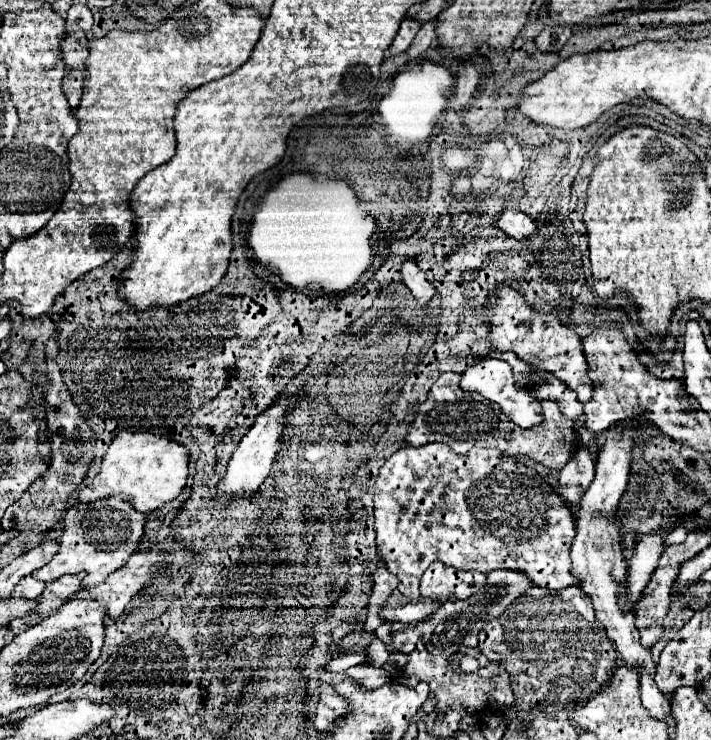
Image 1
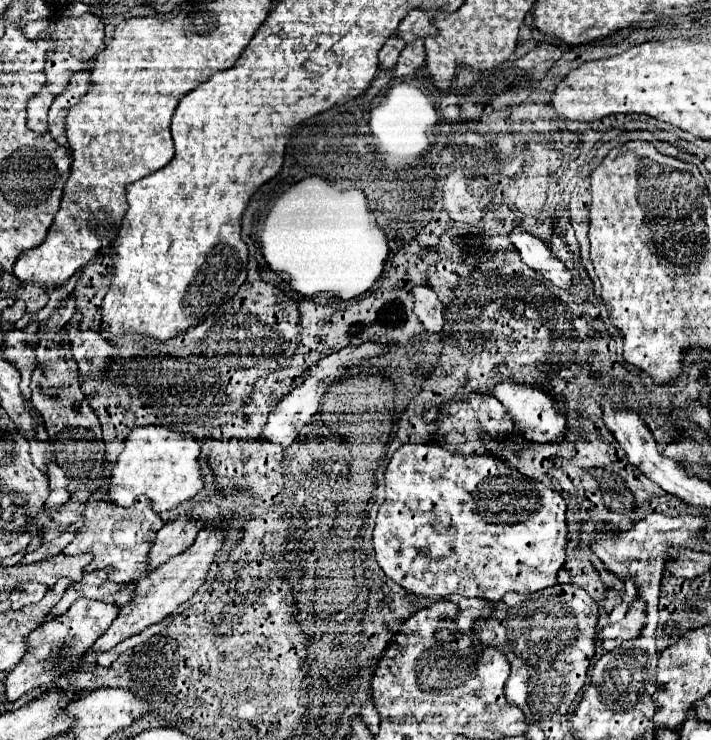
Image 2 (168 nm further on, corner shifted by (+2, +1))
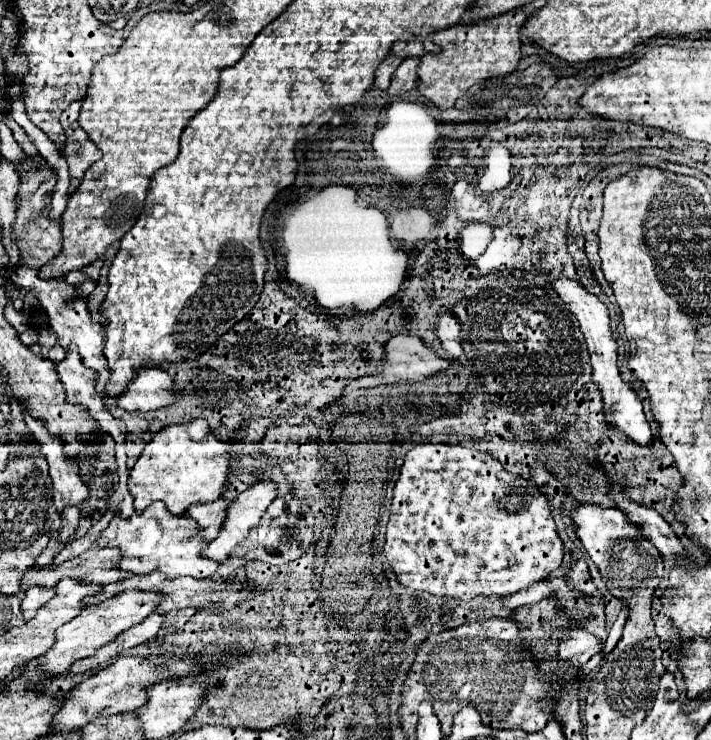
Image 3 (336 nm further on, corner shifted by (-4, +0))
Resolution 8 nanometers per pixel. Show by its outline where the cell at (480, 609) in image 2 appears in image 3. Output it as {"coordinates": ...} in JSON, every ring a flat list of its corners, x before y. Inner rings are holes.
{"coordinates":[[540,581,528,589,520,591,511,597,504,598,504,605,508,609,515,610,525,604,533,604,541,599,549,597,552,593,552,587,549,581]]}

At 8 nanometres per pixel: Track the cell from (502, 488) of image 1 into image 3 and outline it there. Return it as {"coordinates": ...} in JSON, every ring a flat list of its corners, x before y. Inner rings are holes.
{"coordinates":[[419,443,405,455,401,477,395,485,385,557,405,587,467,601,477,595,509,597,543,581,561,565,563,541,555,531,549,501,537,491,535,483,507,473,487,453,461,445]]}

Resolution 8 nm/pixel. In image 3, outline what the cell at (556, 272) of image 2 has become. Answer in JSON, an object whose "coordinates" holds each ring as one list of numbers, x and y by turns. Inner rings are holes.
{"coordinates":[[559,277,555,281,555,291,563,299,563,303,569,307,569,311,577,317,581,333,587,341,589,353,591,353,591,367,593,367,593,381,603,393,603,407,609,411,613,425,623,431,627,437,631,437,639,445,649,445,651,443,651,429,643,413,641,399,637,393,621,379,619,369,617,369,617,343,611,337,611,327,609,327,609,309,591,293,587,293,585,287,581,287,577,281,569,281,567,277]]}

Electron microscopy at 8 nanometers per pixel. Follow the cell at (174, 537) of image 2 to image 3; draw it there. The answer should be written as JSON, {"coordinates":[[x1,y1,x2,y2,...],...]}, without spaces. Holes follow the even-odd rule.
{"coordinates":[[217,499,211,503,201,503,201,505,193,505,187,511,187,517,195,519,201,527,201,537,207,541,213,541,227,517,227,509,229,509,231,501,229,499]]}

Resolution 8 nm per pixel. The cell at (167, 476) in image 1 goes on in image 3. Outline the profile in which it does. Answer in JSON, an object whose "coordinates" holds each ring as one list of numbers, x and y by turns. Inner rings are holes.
{"coordinates":[[205,419,169,425,155,433,129,475,135,511,143,513,153,501,163,501,173,515,185,515,191,505,215,501,225,493,231,445,217,439]]}

